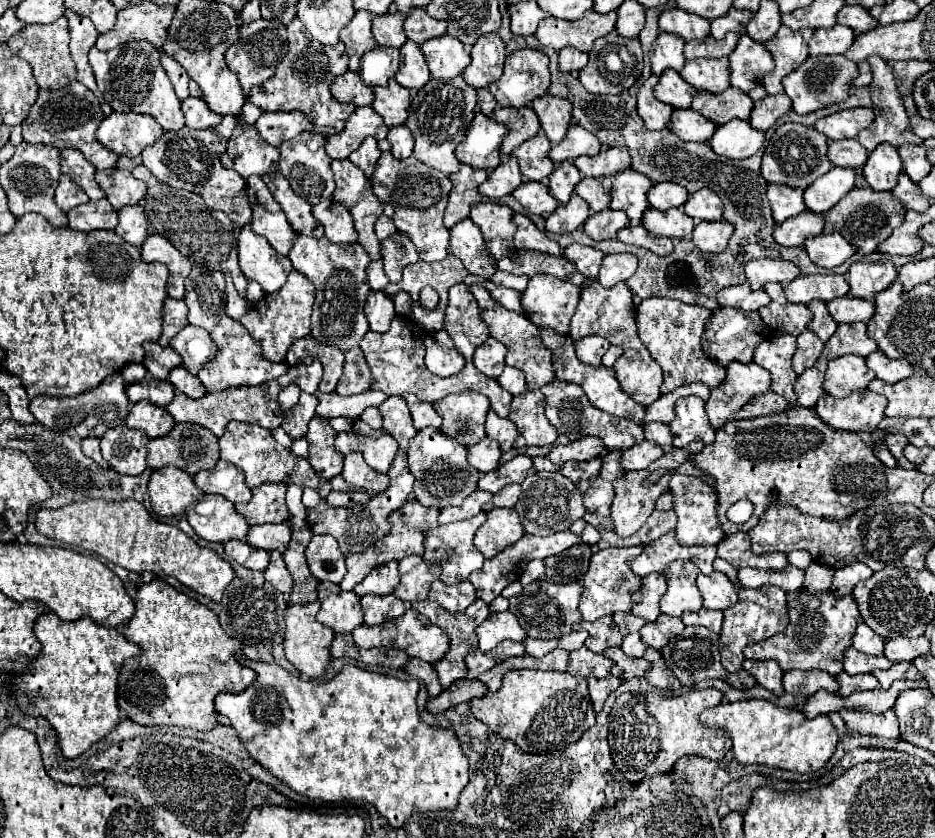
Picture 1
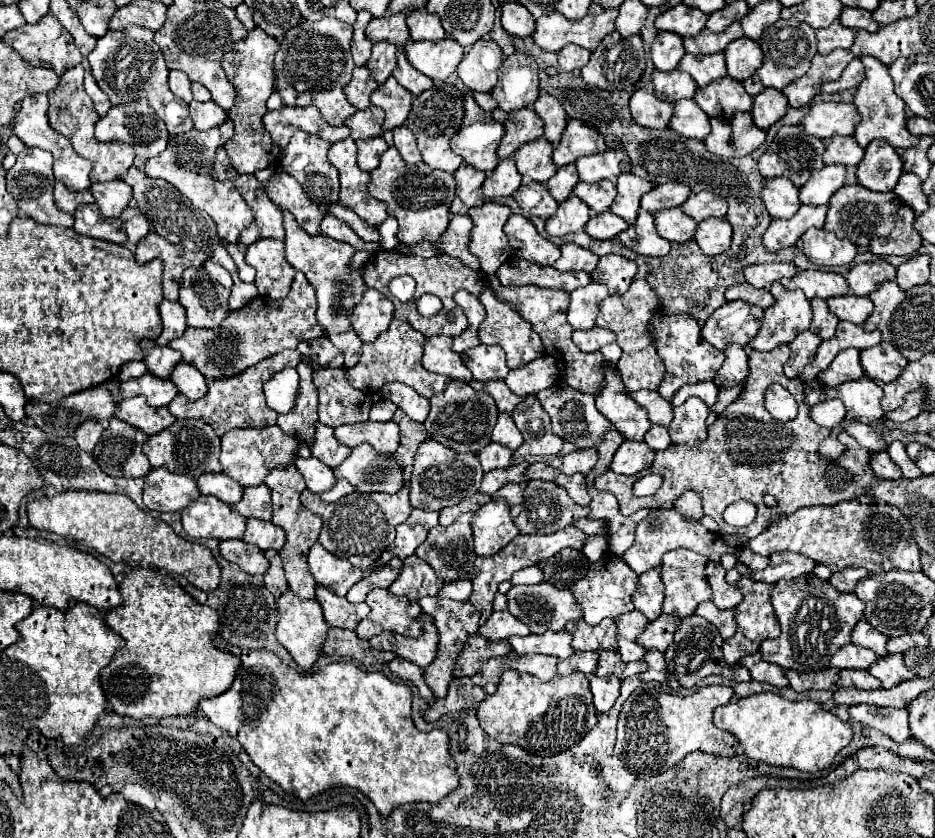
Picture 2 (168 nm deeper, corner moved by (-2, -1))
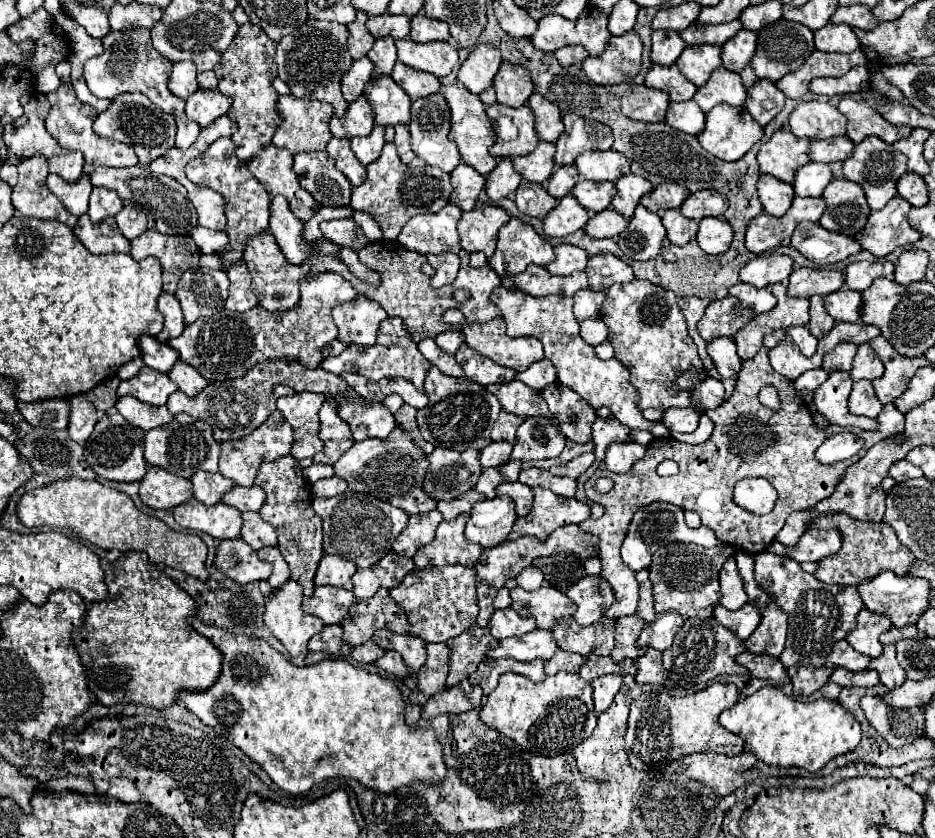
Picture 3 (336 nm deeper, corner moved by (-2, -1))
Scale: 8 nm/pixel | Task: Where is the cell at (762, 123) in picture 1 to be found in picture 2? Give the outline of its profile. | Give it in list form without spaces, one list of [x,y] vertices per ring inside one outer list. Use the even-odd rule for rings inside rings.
[[[764,89],[762,93],[758,93],[754,97],[752,117],[754,117],[754,123],[766,131],[772,123],[776,123],[778,119],[784,117],[786,109],[788,109],[788,101],[782,91]]]

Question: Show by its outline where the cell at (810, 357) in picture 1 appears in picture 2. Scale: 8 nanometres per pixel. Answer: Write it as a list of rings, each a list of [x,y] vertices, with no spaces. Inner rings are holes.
[[[802,331],[800,335],[796,335],[796,339],[790,343],[790,359],[784,365],[784,373],[788,379],[800,377],[800,371],[804,371],[806,363],[816,357],[816,349],[820,343],[822,339],[818,339],[818,335],[812,331]]]

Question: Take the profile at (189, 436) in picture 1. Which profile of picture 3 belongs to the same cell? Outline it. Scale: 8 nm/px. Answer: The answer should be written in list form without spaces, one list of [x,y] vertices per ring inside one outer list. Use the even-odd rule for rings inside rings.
[[[178,413],[170,425],[156,427],[146,433],[144,437],[144,459],[150,465],[162,467],[166,471],[172,471],[180,477],[192,477],[196,471],[218,471],[218,455],[220,455],[220,443],[214,441],[212,429],[186,413]]]

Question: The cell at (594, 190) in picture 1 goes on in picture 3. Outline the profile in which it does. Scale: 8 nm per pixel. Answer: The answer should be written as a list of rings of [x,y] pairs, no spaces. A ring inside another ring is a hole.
[[[580,181],[574,185],[572,195],[578,199],[578,203],[592,211],[592,213],[600,213],[604,209],[610,207],[612,197],[616,195],[616,185],[614,183],[596,183],[596,181]]]

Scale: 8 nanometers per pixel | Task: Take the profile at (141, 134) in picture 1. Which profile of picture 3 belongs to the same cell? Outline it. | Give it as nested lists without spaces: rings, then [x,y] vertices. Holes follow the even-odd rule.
[[[122,93],[116,97],[110,107],[100,113],[94,121],[94,131],[100,137],[108,137],[120,143],[128,143],[138,159],[140,165],[150,165],[154,159],[162,157],[168,149],[174,147],[174,135],[176,135],[176,121],[172,115],[160,111],[160,107],[152,105],[150,99],[142,93]]]

